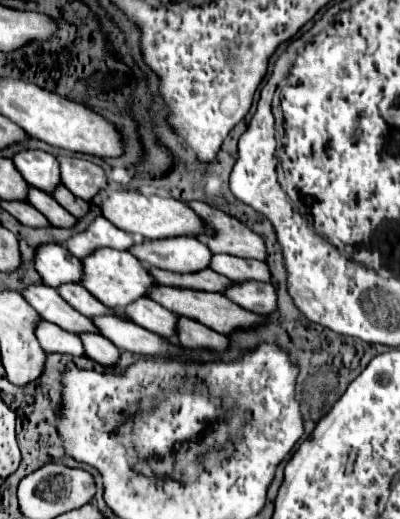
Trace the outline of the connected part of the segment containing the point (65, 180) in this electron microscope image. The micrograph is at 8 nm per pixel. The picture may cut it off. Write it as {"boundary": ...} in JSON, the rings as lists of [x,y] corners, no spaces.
{"boundary":[[[56,156],[56,160],[60,164],[60,180],[74,196],[92,200],[92,196],[106,186],[106,174],[94,162],[68,156]]]}

